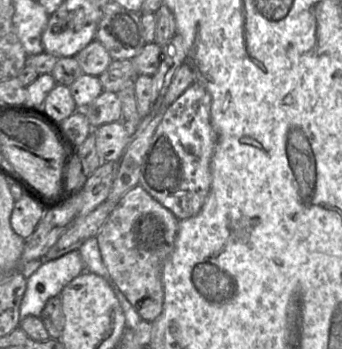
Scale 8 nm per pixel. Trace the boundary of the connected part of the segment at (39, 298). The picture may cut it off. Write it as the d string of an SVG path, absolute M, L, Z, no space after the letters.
M78 250L68 252L61 257L44 262L41 266L26 280L26 290L19 307L20 320L27 316L40 317L41 312L52 297L59 297L63 288L84 270L84 264Z

